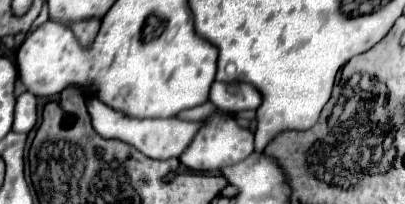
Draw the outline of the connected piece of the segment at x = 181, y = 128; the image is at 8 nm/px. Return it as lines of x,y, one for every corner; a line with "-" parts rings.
88,98
86,106
88,106
88,114
92,118
92,126
102,138
118,138
126,144
132,144
142,154
146,154
150,158
160,158
160,160
168,160
168,158
174,158
174,156
178,158
190,146
190,142
194,140
198,130
204,126
202,120
186,122
186,120
180,120
178,116
170,116
170,118
130,118
124,112
106,106
98,98

